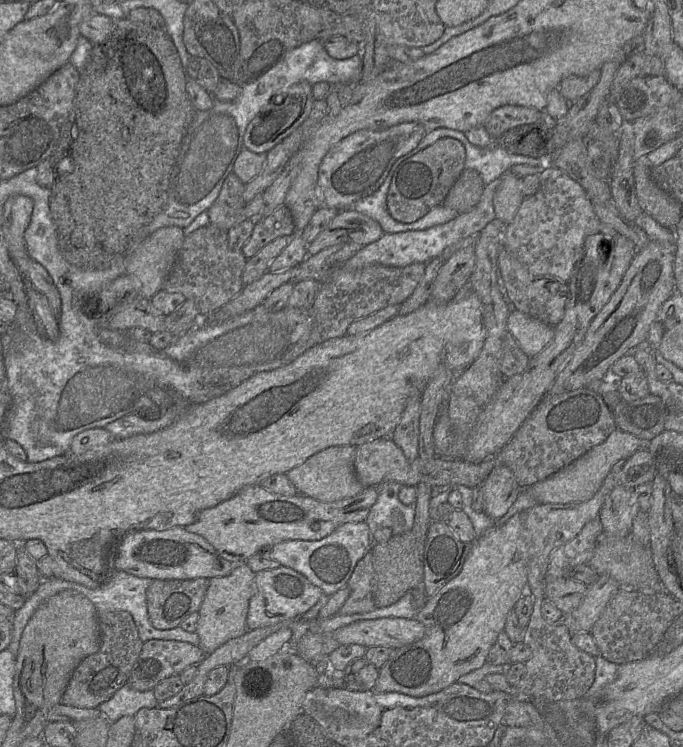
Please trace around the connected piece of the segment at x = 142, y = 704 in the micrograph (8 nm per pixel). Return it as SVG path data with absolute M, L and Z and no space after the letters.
M125 684L108 701L101 703L98 709L112 724L123 716L134 716L141 708L155 708L157 703L152 690L141 692Z

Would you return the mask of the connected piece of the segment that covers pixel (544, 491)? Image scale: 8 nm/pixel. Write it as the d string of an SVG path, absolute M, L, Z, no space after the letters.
M617 427L603 443L592 447L584 455L551 477L531 486L531 493L537 504L566 504L588 501L599 490L612 467L618 461L645 447L645 444L645 441Z

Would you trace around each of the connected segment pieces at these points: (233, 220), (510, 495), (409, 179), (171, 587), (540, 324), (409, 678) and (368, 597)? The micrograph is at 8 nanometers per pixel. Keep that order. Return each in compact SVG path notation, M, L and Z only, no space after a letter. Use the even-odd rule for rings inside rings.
M229 174L219 196L208 210L209 225L229 231L246 220L246 203L243 200L245 185L235 174Z
M505 465L494 467L481 487L485 513L494 520L500 520L507 514L522 489L512 470Z
M445 137L405 158L392 175L387 194L390 215L399 222L413 223L433 207L441 205L449 190L466 169L466 149L456 138Z
M154 579L146 591L151 624L158 630L175 628L199 610L207 592L209 579Z
M517 309L509 314L507 330L514 335L523 352L530 357L547 347L555 333L554 326Z
M517 513L504 523L495 524L478 536L471 546L460 573L434 596L428 598L418 612L417 619L425 626L424 636L412 644L395 649L379 669L379 676L373 688L375 692L398 692L413 697L427 696L458 682L462 675L479 669L487 662L490 648L499 633L505 630L508 614L528 587L531 535L524 523L524 514Z
M372 551L358 561L348 580L347 587L350 590L349 597L337 614L362 614L377 609Z

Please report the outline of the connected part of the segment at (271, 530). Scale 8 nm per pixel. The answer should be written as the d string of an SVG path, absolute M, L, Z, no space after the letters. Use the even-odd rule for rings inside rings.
M260 484L248 485L231 498L200 511L195 522L185 529L205 538L222 558L238 564L279 542L320 540L342 524L366 521L377 497L377 486L366 486L350 498L324 502L303 494L285 496L272 493Z

